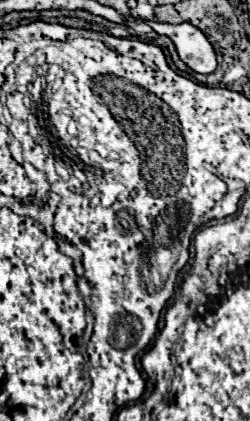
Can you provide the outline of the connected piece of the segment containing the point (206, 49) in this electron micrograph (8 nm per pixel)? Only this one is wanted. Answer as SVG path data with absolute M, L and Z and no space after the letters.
M148 21L148 24L158 34L164 34L174 42L180 58L194 72L212 74L216 70L218 66L216 52L200 28L192 26L190 22L168 24L168 22Z

